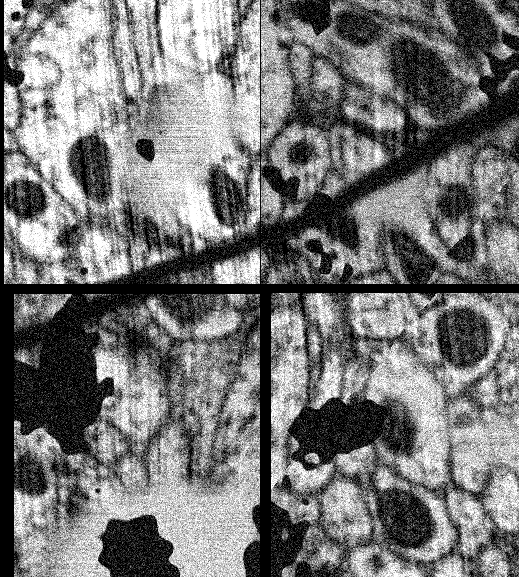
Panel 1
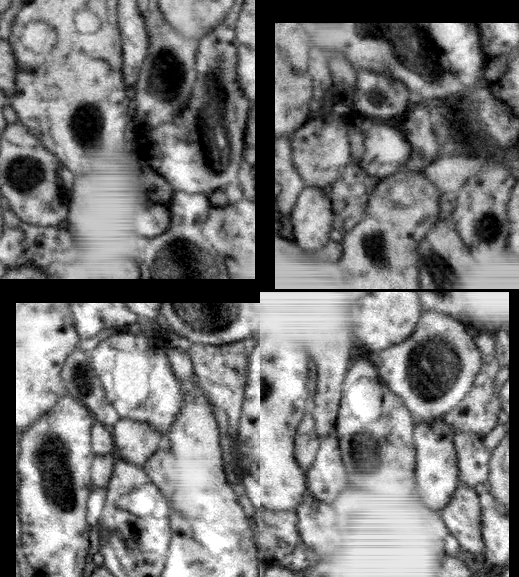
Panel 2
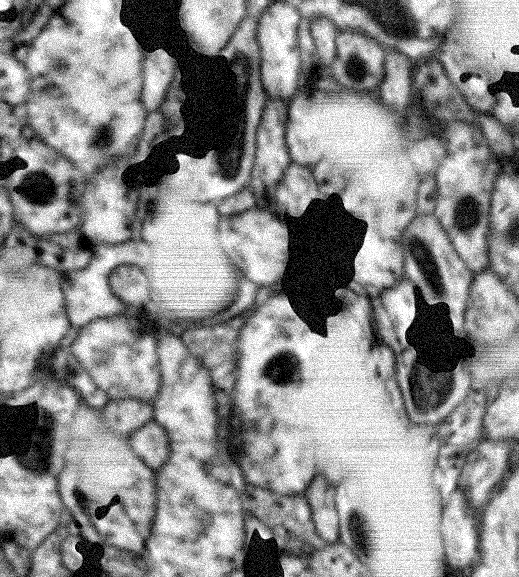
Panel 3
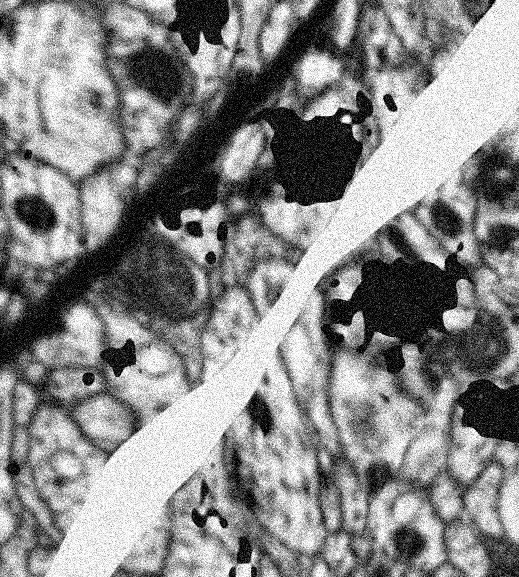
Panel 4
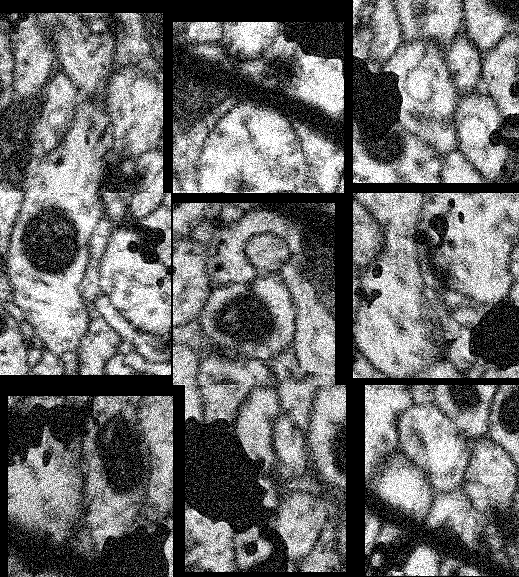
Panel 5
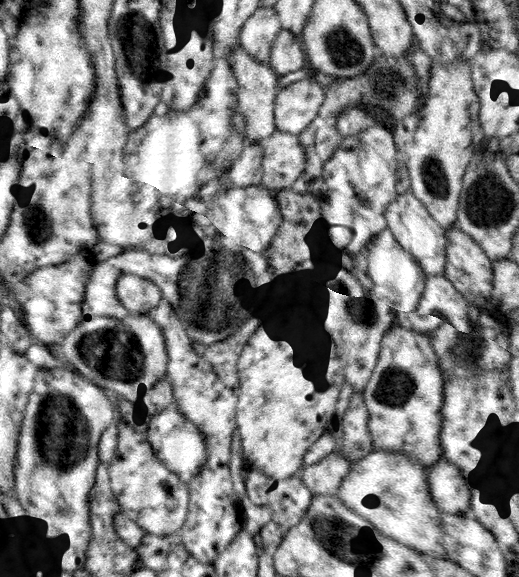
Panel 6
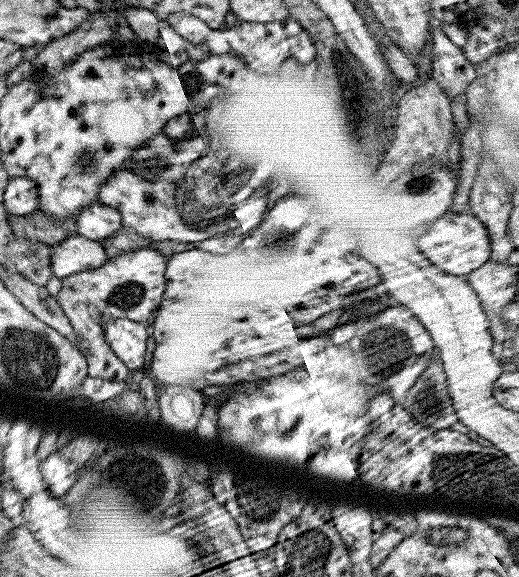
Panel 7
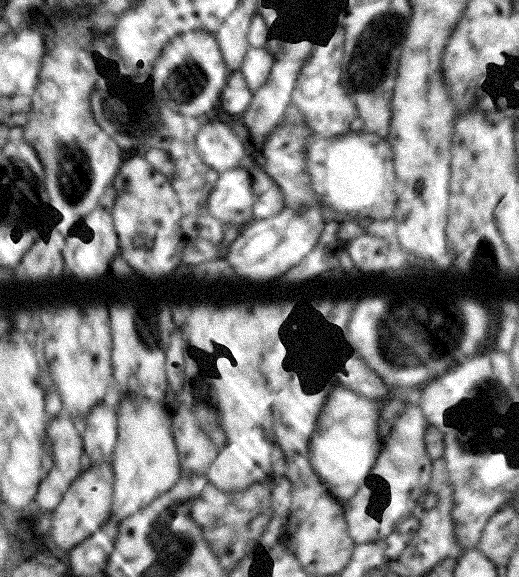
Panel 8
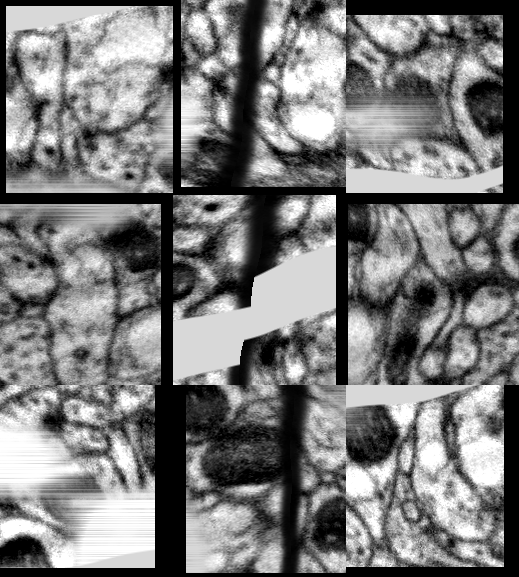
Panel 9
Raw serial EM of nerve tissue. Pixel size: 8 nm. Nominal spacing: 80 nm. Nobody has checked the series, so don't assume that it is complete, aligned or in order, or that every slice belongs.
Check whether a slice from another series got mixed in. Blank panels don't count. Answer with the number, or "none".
7

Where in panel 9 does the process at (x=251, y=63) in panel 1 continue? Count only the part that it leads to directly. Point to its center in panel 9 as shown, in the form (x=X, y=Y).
(x=464, y=225)

